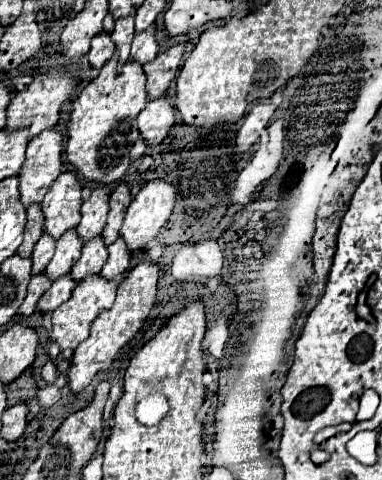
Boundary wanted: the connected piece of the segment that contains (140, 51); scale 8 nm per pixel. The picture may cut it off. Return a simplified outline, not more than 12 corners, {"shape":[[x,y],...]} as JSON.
{"shape":[[155,27],[135,33],[131,59],[153,61],[159,53]]}

